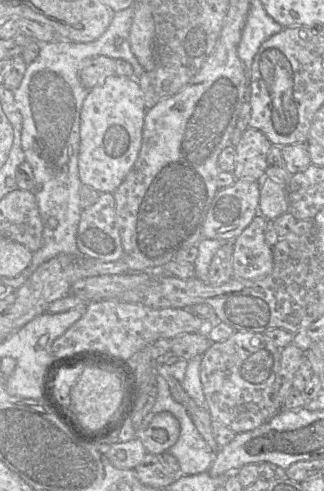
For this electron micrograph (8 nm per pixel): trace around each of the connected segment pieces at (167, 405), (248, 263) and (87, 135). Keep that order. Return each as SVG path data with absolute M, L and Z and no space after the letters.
M156 374L156 382L158 390L156 402L142 420L141 430L145 430L149 426L156 414L164 411L172 413L179 421L180 436L166 452L178 460L180 475L196 475L207 472L216 453L202 438L185 407L173 399L167 380L160 374Z
M259 213L233 240L233 278L253 280L268 276L273 270L272 247L265 241L267 219Z
M111 75L87 91L80 112L79 130L78 174L82 184L99 193L114 193L139 155L145 112L143 93L134 77Z

